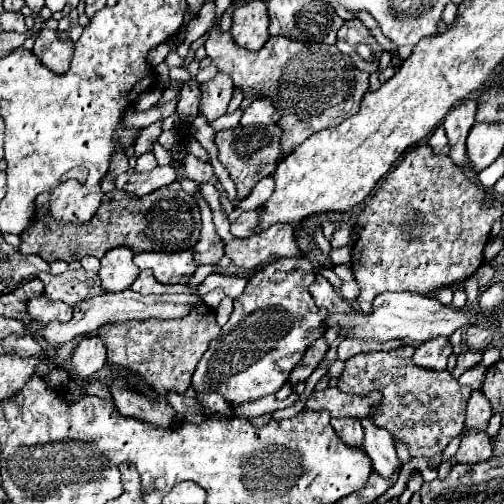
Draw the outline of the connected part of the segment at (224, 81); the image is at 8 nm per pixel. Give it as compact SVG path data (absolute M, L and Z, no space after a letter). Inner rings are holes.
M218 73L212 81L200 83L202 99L200 99L200 113L206 117L208 123L222 117L233 96L234 84L228 73Z

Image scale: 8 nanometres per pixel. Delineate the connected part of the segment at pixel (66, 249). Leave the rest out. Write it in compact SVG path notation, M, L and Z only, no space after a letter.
M174 181L168 187L160 187L156 193L148 193L140 199L122 193L120 189L114 189L104 195L96 215L86 225L58 225L56 221L48 219L47 197L49 197L48 193L45 195L42 193L36 198L37 214L34 225L24 235L20 235L22 245L18 251L24 255L40 255L48 263L56 259L72 263L72 261L80 261L86 255L102 259L106 251L120 245L130 247L134 253L188 251L200 239L202 227L200 227L198 205L190 199L190 195L184 193L178 181Z

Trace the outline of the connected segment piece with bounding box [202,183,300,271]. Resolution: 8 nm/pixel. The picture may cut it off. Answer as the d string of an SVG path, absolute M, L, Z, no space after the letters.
M204 183L204 185L202 185L202 195L204 195L206 203L210 205L210 209L212 209L212 213L214 213L216 233L226 241L224 255L230 257L232 265L236 265L238 269L250 271L250 269L254 269L256 265L260 265L260 263L262 263L266 257L270 257L270 255L278 255L278 257L298 257L300 249L298 249L298 245L296 245L296 239L294 239L294 233L292 233L292 227L290 227L290 225L276 223L276 225L272 225L270 229L262 231L260 235L250 235L248 239L236 239L236 237L232 237L232 233L230 233L228 216L222 211L222 207L220 207L220 193L216 191L216 187L210 185L210 183Z

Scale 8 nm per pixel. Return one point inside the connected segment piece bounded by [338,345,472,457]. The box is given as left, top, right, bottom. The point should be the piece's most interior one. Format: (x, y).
(425, 409)

